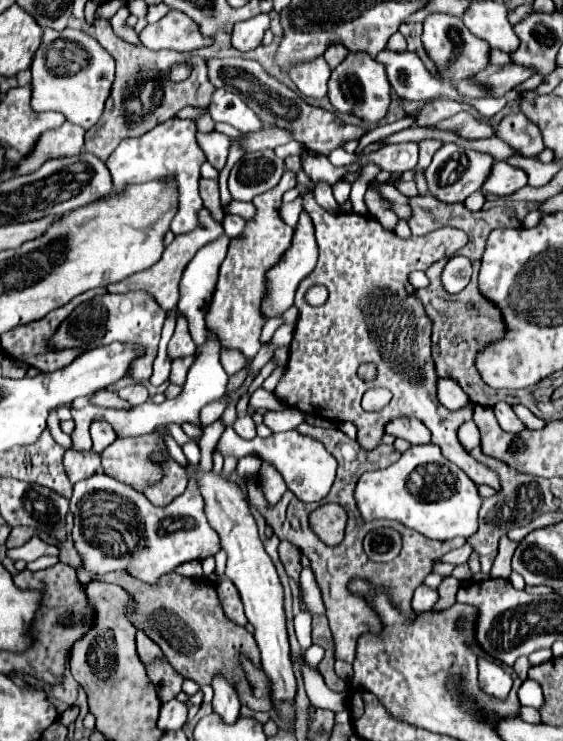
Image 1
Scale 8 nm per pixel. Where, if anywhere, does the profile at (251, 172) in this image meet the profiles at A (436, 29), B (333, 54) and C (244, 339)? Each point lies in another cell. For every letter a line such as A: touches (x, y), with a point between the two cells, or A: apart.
A: apart
B: apart
C: touches (271, 187)

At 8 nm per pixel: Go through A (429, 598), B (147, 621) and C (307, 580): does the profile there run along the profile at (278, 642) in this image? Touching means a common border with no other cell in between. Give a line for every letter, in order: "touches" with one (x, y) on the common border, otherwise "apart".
A: apart
B: touches (257, 646)
C: apart

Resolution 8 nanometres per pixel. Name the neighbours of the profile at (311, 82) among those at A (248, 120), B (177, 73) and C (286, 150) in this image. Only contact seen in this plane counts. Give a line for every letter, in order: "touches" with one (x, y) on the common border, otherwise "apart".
A: apart
B: apart
C: apart

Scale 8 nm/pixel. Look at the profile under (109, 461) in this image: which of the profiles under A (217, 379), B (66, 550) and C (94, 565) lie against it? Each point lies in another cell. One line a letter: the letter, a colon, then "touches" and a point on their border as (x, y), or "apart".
A: touches (142, 434)
B: apart
C: touches (121, 482)

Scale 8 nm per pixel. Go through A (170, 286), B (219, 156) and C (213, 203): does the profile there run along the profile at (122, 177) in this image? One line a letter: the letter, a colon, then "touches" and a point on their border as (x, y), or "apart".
A: touches (195, 227)
B: touches (200, 146)
C: touches (199, 192)

